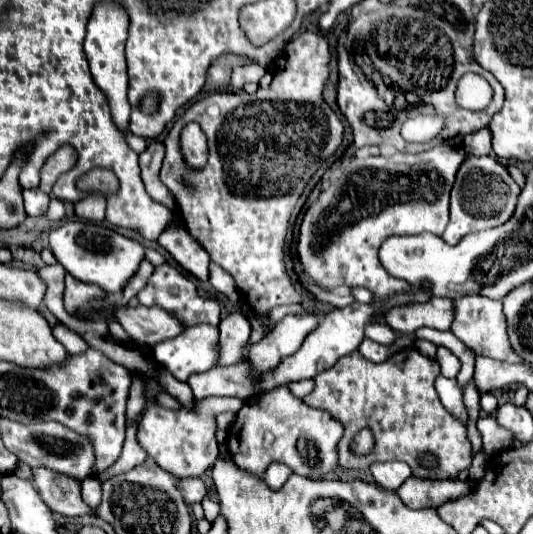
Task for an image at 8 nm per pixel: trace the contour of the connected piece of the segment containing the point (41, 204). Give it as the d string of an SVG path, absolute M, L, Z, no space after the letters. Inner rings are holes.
M26 189L24 191L24 207L30 217L42 215L48 207L48 201L50 201L50 197L46 193L42 193L40 189Z

